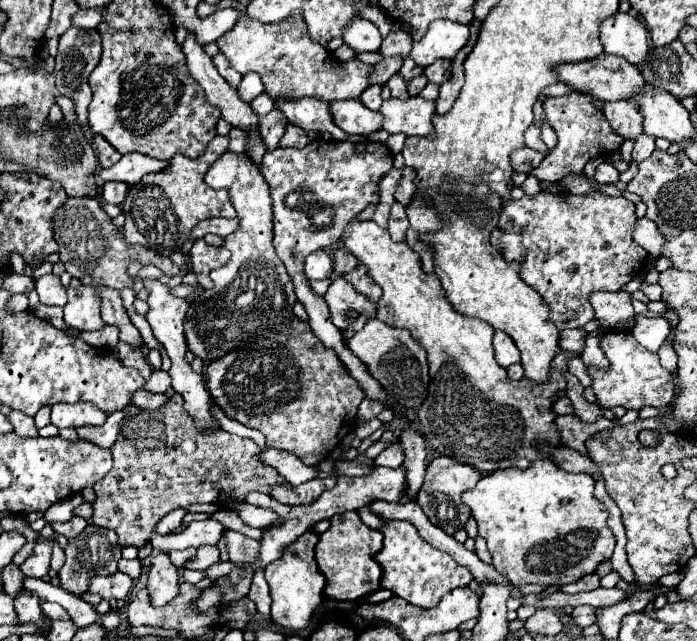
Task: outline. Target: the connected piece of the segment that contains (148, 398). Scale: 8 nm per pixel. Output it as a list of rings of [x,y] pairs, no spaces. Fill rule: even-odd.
[[[141,389],[141,391],[133,393],[133,401],[131,403],[137,405],[137,407],[141,407],[141,409],[153,411],[153,409],[161,409],[167,401],[169,401],[167,395],[155,395],[155,393],[149,393],[149,391]]]

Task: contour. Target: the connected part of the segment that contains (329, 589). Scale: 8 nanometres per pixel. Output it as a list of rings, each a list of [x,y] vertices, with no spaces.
[[[345,511],[331,517],[331,527],[321,533],[315,545],[315,561],[319,571],[327,579],[325,595],[335,601],[363,599],[381,589],[383,569],[375,561],[375,555],[383,549],[383,533],[369,529],[357,511]]]

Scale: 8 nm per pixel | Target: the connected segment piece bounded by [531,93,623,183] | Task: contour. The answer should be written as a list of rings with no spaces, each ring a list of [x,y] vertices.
[[[575,93],[575,95],[565,95],[565,97],[549,97],[543,103],[543,111],[547,115],[547,121],[555,129],[555,133],[559,137],[559,143],[557,143],[555,149],[551,149],[545,155],[541,165],[531,171],[531,175],[535,175],[539,181],[557,183],[571,173],[579,175],[579,173],[583,173],[583,167],[589,159],[593,159],[601,153],[607,153],[607,151],[613,153],[623,143],[623,137],[619,137],[611,129],[603,111],[599,111],[599,101],[593,99],[591,95]]]

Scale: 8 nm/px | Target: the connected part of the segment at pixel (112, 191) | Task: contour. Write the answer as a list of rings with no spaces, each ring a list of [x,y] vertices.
[[[111,181],[103,185],[103,199],[107,203],[119,205],[127,195],[127,183],[119,183],[119,181]]]

